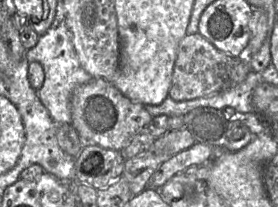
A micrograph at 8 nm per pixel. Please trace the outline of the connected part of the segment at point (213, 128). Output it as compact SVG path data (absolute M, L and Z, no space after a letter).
M198 107L188 112L185 117L185 125L196 143L204 144L213 149L224 149L229 152L237 152L246 147L253 135L244 123L245 114L236 112L232 119L240 120L240 128L244 135L236 141L227 139L227 120L220 109L211 107Z

